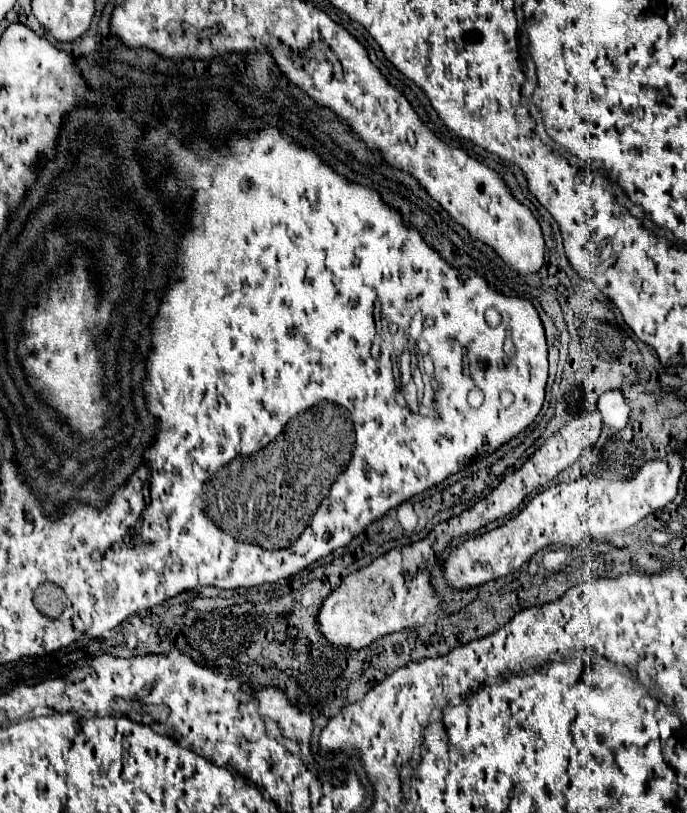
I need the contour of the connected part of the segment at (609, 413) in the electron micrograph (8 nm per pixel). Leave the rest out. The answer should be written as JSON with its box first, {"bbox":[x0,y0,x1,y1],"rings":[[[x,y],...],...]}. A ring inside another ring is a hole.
{"bbox":[598,389,630,429],"rings":[[[610,389],[598,397],[598,409],[602,413],[602,419],[606,425],[614,429],[624,429],[628,423],[630,407],[622,393],[622,389]]]}

